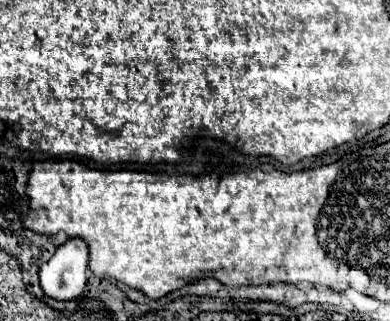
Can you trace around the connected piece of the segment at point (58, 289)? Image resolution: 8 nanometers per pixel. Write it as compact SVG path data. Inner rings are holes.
M69 238L39 270L39 282L47 296L57 300L77 298L87 284L89 246L83 238Z

